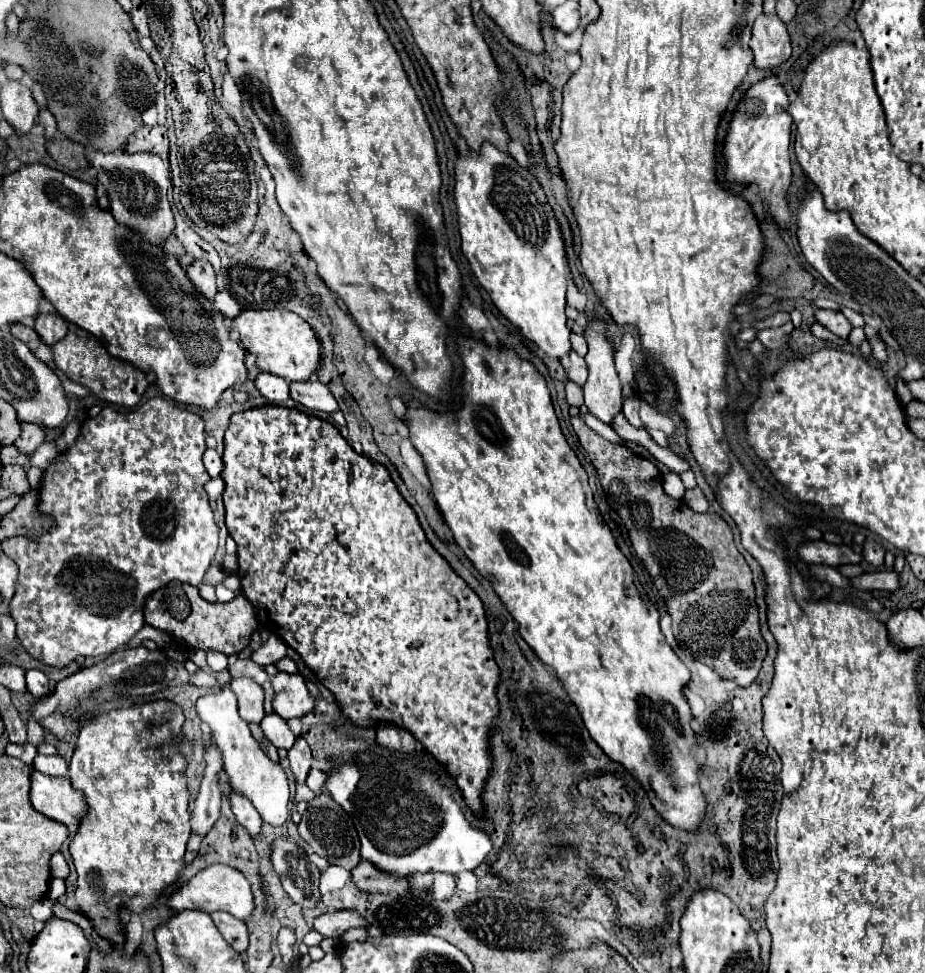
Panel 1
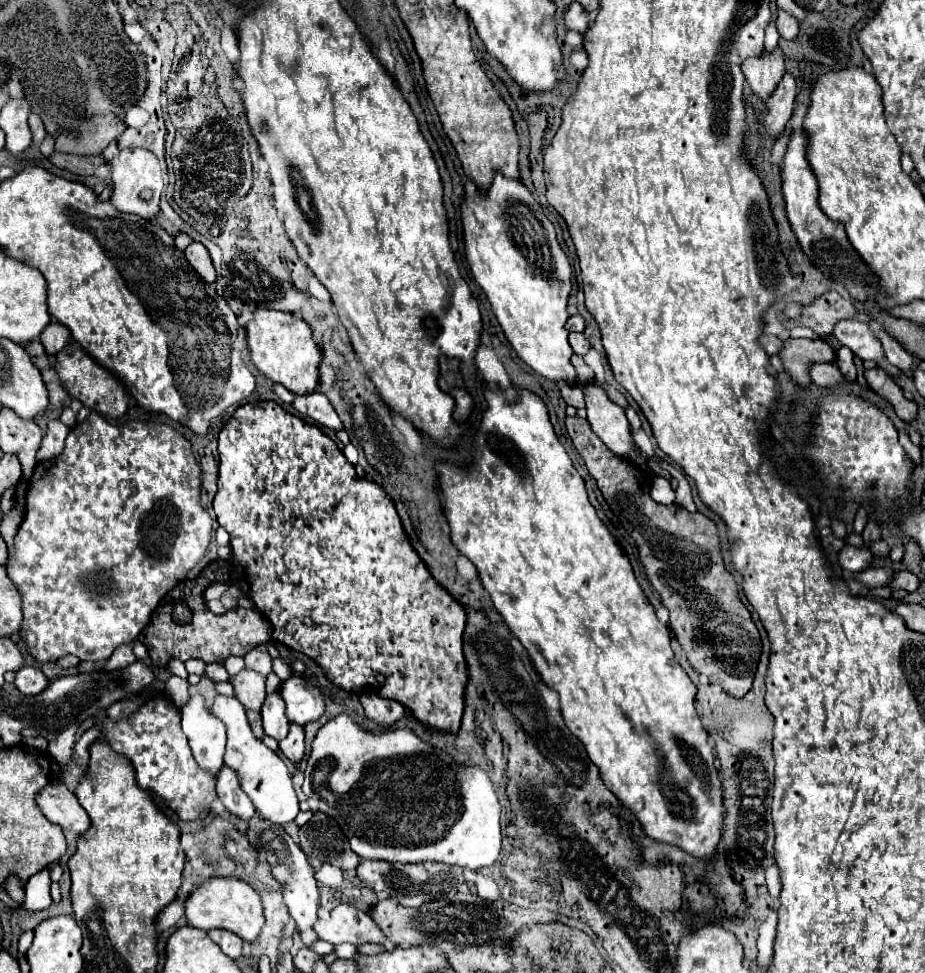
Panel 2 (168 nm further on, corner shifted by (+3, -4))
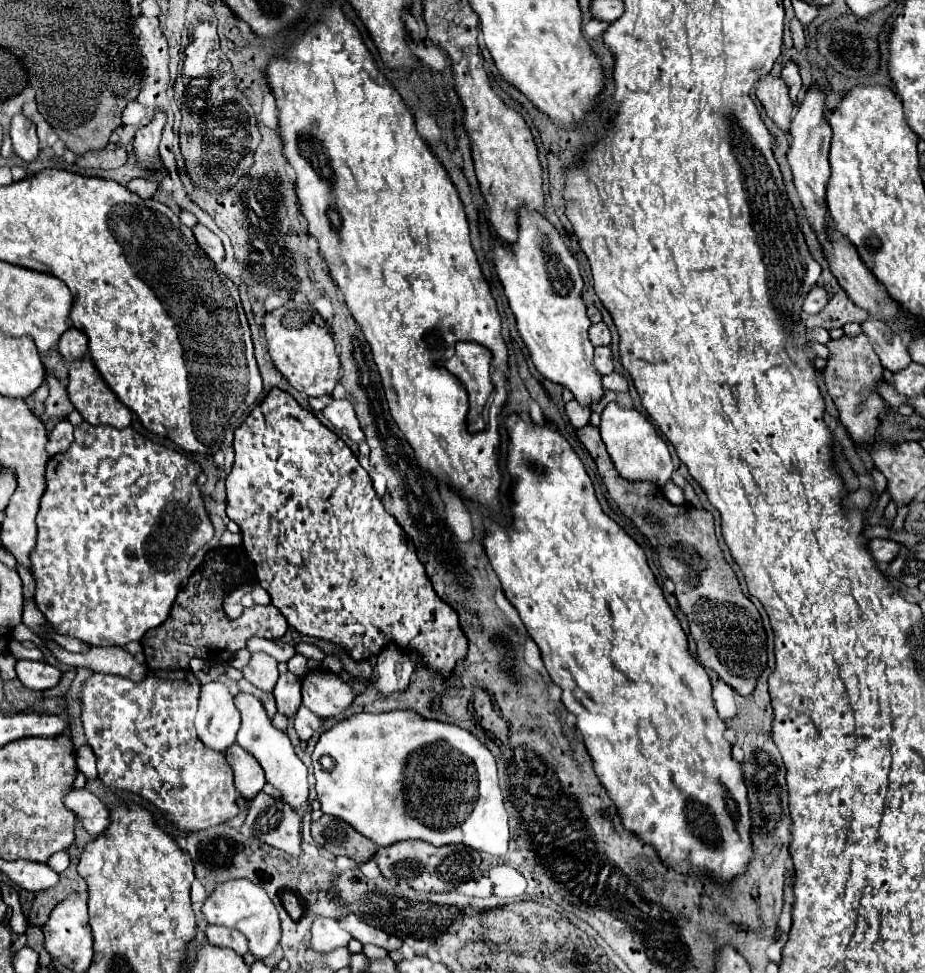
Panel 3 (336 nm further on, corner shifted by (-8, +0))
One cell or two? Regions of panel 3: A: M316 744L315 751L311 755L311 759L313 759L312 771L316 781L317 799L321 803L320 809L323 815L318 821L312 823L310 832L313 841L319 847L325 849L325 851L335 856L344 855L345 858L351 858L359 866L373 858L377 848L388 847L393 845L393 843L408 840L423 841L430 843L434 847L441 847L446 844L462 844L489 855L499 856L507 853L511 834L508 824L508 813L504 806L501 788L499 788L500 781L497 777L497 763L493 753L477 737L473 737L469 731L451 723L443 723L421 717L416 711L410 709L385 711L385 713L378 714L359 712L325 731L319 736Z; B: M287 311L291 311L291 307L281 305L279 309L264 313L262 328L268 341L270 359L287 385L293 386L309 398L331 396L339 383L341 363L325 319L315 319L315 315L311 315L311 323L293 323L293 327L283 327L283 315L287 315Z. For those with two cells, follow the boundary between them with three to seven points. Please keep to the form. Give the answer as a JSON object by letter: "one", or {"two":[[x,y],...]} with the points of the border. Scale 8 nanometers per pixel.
{"A":{"two":[[323,814],[331,814],[341,818],[360,834],[369,838],[378,847]]},"B":"one"}

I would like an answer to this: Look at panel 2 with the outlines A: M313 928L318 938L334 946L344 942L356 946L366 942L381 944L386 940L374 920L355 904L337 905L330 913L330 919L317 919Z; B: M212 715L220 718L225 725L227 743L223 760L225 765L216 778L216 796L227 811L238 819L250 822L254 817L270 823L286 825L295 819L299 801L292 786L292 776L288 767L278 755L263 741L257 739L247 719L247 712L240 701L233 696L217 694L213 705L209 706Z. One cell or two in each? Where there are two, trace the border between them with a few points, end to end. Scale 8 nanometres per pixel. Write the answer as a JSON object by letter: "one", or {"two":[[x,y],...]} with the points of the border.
{"A":"one","B":{"two":[[225,765],[229,766],[236,773],[238,784],[253,805],[256,816]]}}

